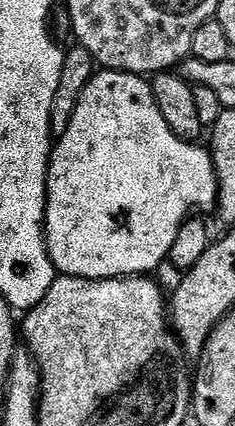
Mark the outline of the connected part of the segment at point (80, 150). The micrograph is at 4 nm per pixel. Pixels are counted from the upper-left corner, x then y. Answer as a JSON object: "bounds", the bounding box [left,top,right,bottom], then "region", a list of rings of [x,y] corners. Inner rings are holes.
{"bounds":[45,71,217,280],"region":[[[98,71],[98,76],[89,80],[89,85],[81,92],[65,133],[56,137],[49,157],[49,177],[45,179],[45,245],[53,267],[62,276],[78,276],[84,280],[117,280],[120,276],[149,276],[169,259],[171,246],[179,238],[179,230],[186,220],[194,215],[193,208],[217,207],[217,171],[213,165],[213,154],[208,147],[200,148],[200,143],[181,139],[172,132],[156,104],[151,83],[146,77],[135,72]]]}

